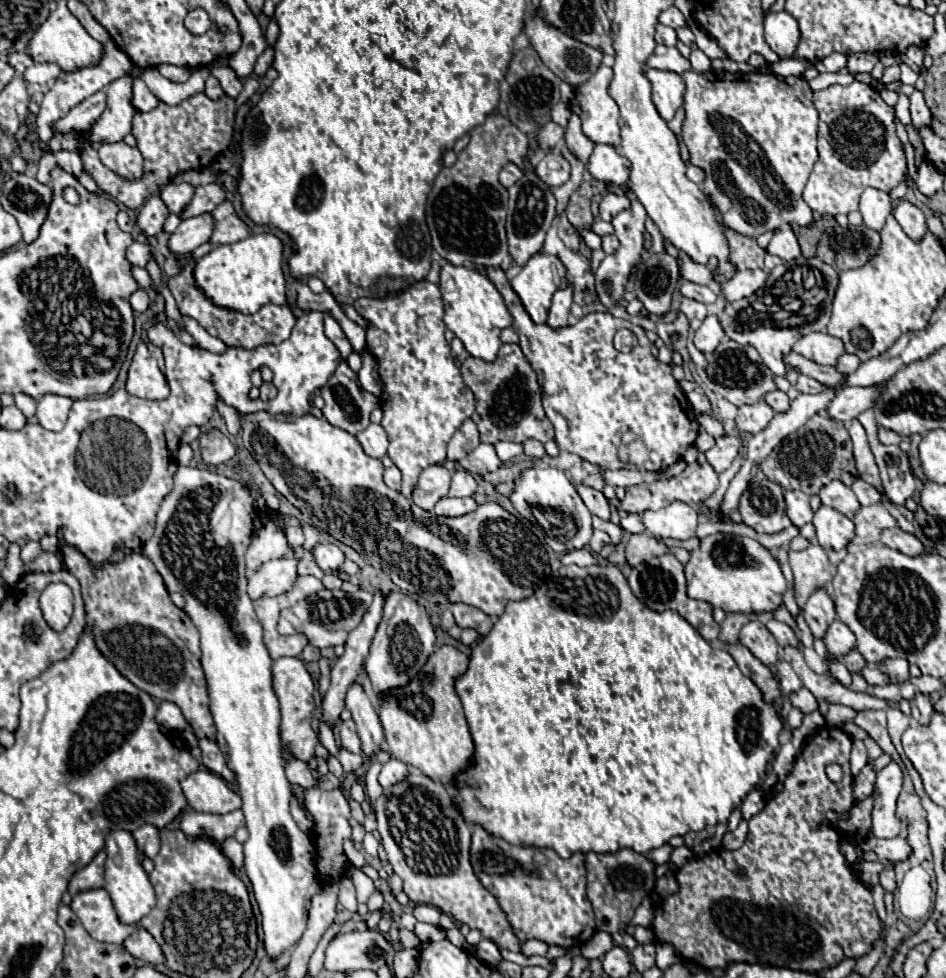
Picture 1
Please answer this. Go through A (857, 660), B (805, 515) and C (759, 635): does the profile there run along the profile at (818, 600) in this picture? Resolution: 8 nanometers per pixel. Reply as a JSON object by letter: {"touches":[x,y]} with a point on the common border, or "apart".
{"A":"apart","B":"apart","C":"apart"}

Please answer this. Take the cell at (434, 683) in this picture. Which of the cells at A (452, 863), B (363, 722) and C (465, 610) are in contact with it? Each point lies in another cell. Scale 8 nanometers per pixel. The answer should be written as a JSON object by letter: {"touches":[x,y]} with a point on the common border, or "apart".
{"A":{"touches":[431,777]},"B":{"touches":[379,719]},"C":"apart"}

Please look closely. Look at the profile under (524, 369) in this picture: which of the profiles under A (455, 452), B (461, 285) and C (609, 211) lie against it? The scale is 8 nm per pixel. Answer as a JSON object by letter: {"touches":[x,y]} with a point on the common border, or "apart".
{"A":{"touches":[477,428]},"B":{"touches":[485,360]},"C":"apart"}

